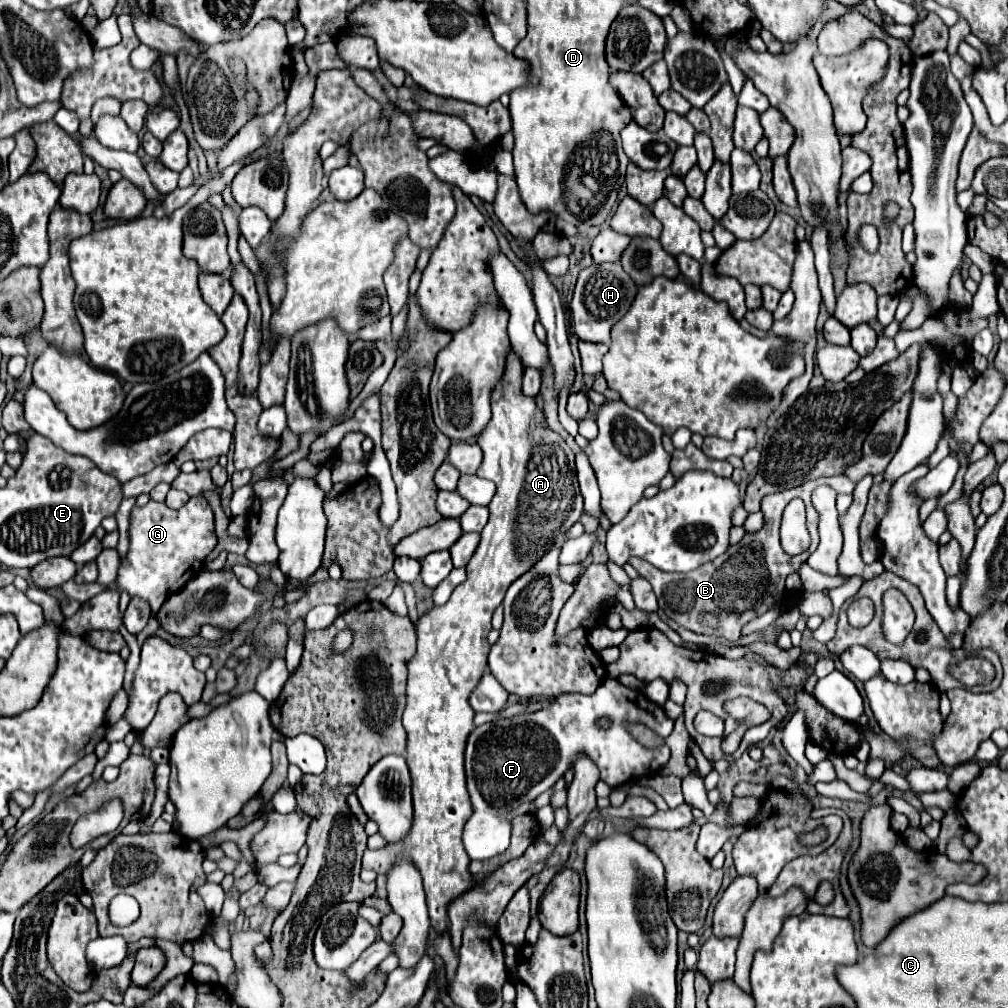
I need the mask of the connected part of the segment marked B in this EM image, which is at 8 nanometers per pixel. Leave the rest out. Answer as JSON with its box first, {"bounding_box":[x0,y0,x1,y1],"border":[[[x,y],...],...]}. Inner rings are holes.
{"bounding_box":[631,475,855,639],"border":[[[835,475],[835,477],[823,477],[823,479],[815,479],[815,481],[807,481],[795,489],[785,489],[773,495],[763,497],[761,501],[761,513],[765,517],[765,525],[761,531],[757,533],[747,533],[737,545],[731,545],[727,549],[727,553],[723,553],[723,557],[715,559],[713,563],[701,565],[699,569],[693,569],[691,573],[663,573],[661,569],[655,569],[651,563],[639,559],[639,557],[631,557],[631,565],[639,571],[639,575],[643,579],[647,579],[653,585],[653,591],[657,595],[659,607],[665,611],[665,615],[669,619],[673,619],[677,625],[691,629],[695,633],[705,633],[709,631],[709,635],[717,635],[717,637],[727,637],[737,639],[739,631],[745,623],[749,623],[751,619],[763,615],[775,601],[775,593],[783,593],[785,591],[785,579],[791,573],[797,573],[801,563],[807,561],[807,557],[817,549],[819,545],[818,523],[819,515],[813,505],[811,505],[811,493],[815,487],[819,485],[829,485],[833,487],[837,493],[853,493],[855,483],[845,477],[845,475]],[[793,497],[801,497],[806,506],[806,525],[809,533],[811,533],[811,547],[807,549],[807,553],[801,555],[787,555],[779,543],[779,521],[781,521],[781,511],[785,509],[785,505],[793,499]],[[701,611],[711,611],[711,613],[719,613],[715,617],[719,617],[719,629],[707,629],[703,625],[699,625],[697,615]]]}

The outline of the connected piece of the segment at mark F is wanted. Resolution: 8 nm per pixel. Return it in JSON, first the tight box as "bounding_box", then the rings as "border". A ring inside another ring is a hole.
{"bounding_box":[463,677,673,861],"border":[[[607,677],[591,695],[565,693],[535,713],[497,719],[475,727],[467,739],[465,751],[467,791],[473,805],[473,815],[463,831],[465,851],[469,857],[483,861],[499,855],[499,841],[495,841],[495,821],[499,821],[499,813],[495,813],[495,809],[513,809],[519,805],[517,801],[527,799],[525,795],[539,797],[555,785],[581,751],[597,763],[601,781],[609,787],[617,787],[633,779],[637,781],[647,777],[649,771],[655,775],[669,761],[669,747],[667,743],[653,749],[643,747],[627,729],[633,723],[649,727],[663,739],[667,739],[673,731],[673,721],[665,715],[663,707],[647,701],[641,691],[629,689],[617,679]],[[603,715],[611,719],[611,727],[607,731],[595,725],[595,721]]]}

